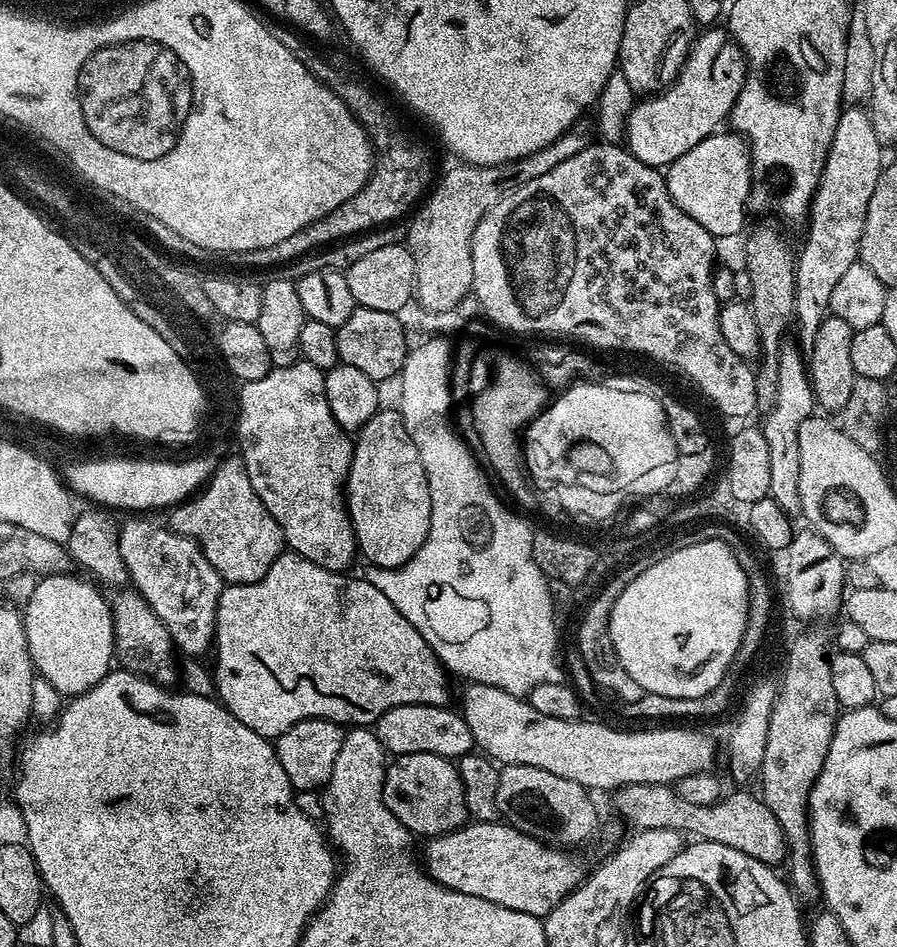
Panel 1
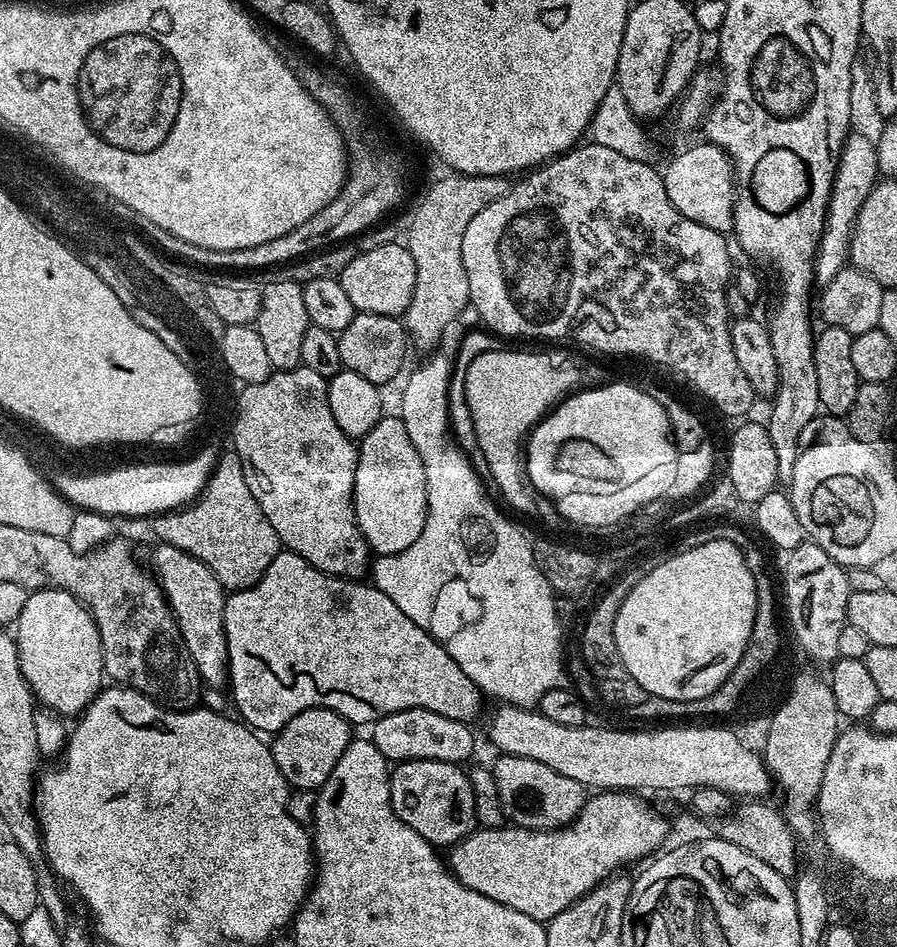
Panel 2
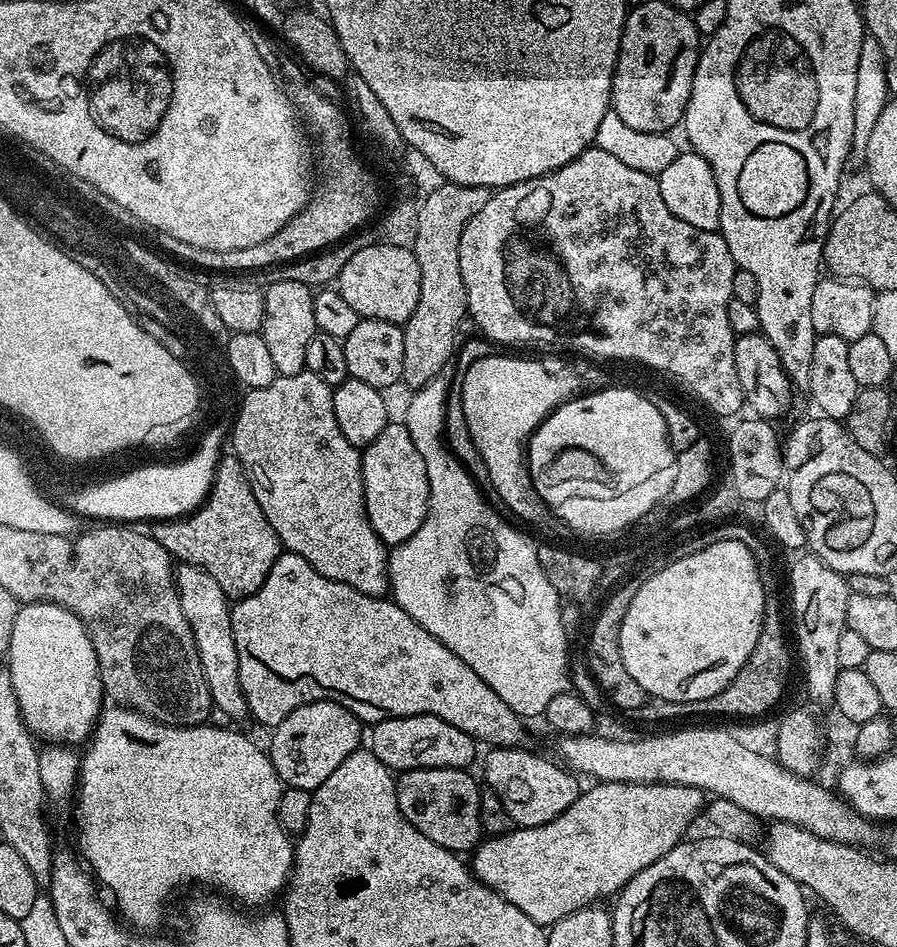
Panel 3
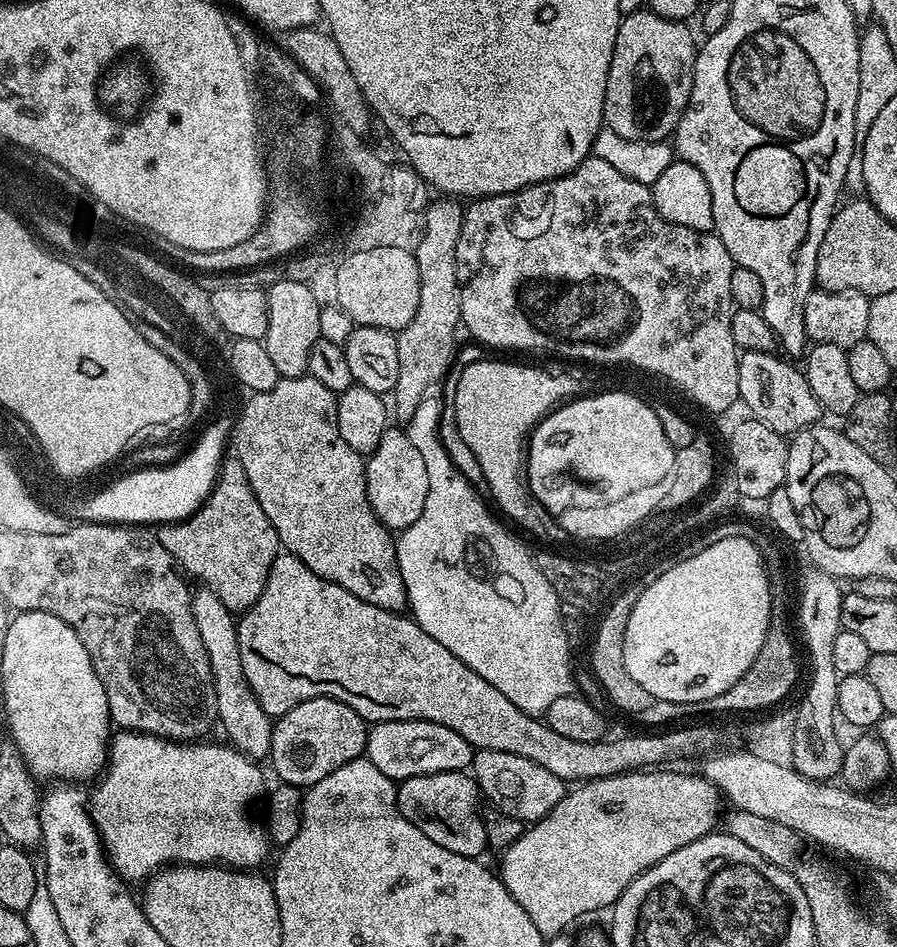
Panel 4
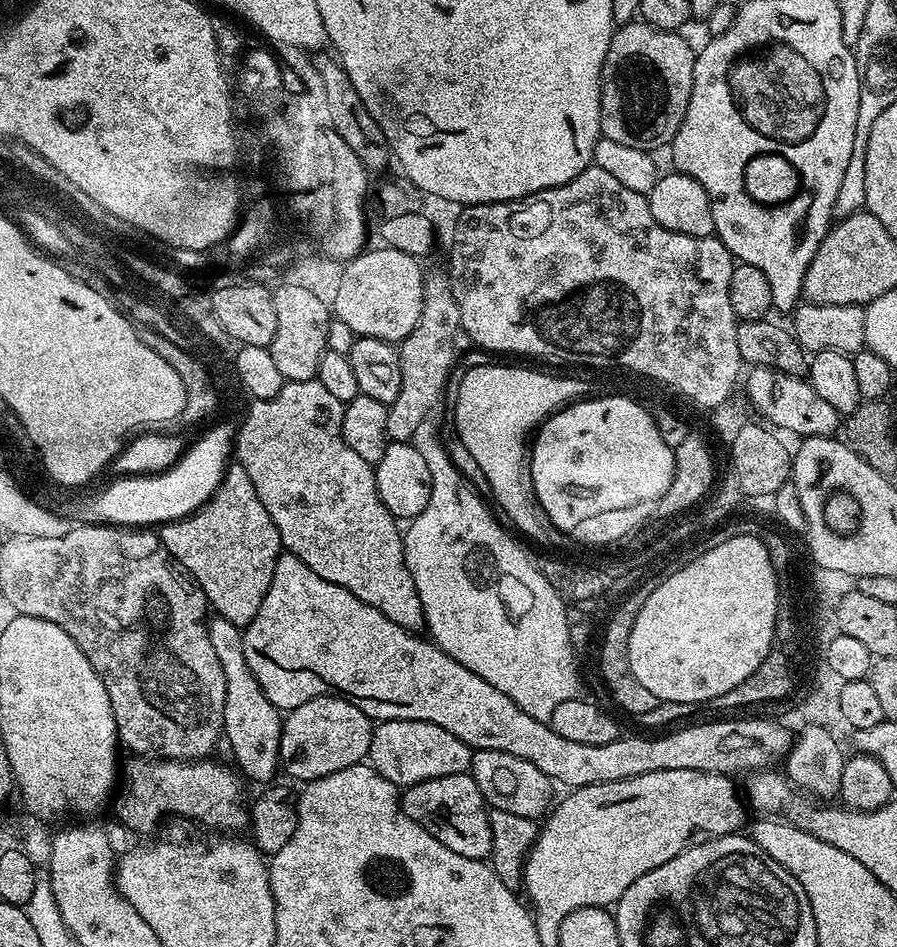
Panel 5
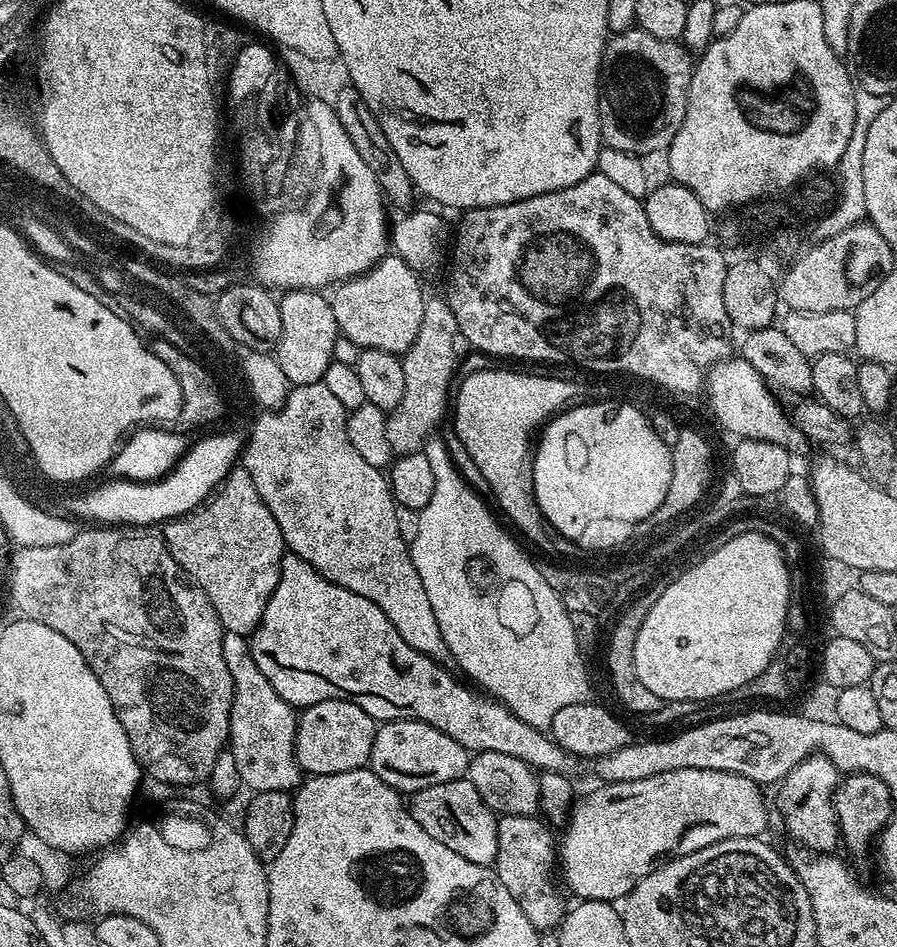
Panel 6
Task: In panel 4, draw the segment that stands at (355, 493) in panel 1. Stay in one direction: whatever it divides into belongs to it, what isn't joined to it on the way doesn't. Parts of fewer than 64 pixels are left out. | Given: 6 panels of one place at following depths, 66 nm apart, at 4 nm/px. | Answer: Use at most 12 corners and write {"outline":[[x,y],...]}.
{"outline":[[389,426],[367,457],[366,494],[390,530],[426,506],[426,462]]}

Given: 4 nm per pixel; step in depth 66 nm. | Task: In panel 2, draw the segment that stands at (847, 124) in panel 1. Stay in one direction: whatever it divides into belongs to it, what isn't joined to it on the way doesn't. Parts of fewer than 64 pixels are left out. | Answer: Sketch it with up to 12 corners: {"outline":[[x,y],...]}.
{"outline":[[849,133],[840,149],[813,279],[847,265],[858,210],[878,175],[876,145]]}

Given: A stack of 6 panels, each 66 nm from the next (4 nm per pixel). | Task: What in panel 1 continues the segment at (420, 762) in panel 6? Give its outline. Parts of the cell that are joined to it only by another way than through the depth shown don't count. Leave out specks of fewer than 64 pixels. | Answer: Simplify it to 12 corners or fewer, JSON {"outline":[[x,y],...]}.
{"outline":[[394,706],[374,725],[393,757],[473,751],[451,707]]}

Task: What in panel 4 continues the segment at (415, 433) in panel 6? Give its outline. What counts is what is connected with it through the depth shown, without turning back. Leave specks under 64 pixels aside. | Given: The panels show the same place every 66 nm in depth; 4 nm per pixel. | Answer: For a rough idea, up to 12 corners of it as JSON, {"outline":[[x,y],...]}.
{"outline":[[436,198],[414,244],[418,310],[398,342],[394,416],[448,375],[461,327],[465,205]]}

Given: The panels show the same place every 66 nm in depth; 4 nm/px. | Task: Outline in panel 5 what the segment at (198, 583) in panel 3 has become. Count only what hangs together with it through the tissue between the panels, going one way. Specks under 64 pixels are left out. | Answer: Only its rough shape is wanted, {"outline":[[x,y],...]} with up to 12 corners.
{"outline":[[213,615],[226,678],[223,739],[235,767],[268,780],[281,767],[281,709],[246,666],[244,634]]}

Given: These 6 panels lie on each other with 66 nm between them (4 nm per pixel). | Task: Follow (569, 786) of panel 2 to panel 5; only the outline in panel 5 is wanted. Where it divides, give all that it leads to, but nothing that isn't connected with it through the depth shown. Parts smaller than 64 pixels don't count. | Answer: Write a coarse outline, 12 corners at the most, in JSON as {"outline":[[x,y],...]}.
{"outline":[[472,753],[485,805],[536,820],[554,781],[526,758]]}

